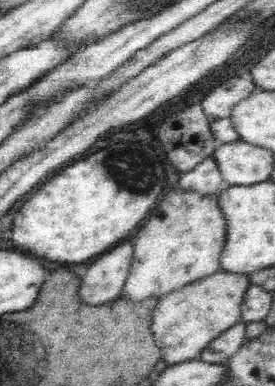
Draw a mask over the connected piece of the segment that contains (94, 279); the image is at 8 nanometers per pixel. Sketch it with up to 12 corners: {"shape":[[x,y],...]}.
{"shape":[[133,241],[102,254],[81,276],[80,300],[118,298],[130,274]]}

